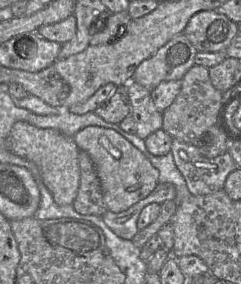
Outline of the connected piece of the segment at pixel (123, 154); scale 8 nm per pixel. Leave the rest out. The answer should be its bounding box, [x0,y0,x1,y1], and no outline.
[74,126,159,213]

